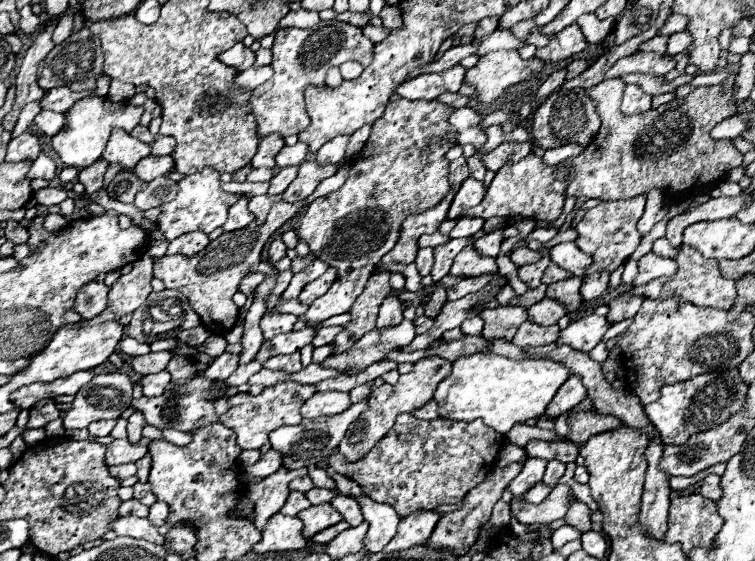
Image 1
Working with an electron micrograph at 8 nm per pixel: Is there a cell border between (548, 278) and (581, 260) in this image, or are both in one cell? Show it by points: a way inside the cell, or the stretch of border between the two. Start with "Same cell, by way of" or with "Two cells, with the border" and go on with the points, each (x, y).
Two cells, with the border (551, 263), (556, 263), (558, 266), (560, 266), (560, 268), (563, 268), (566, 272), (569, 272), (571, 275)

